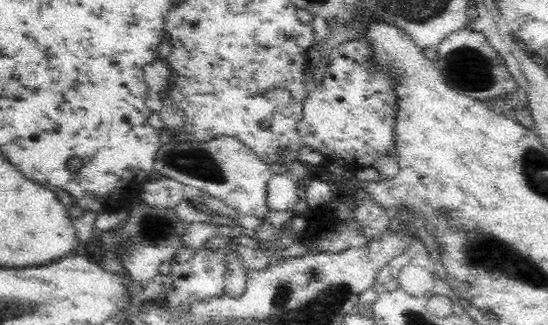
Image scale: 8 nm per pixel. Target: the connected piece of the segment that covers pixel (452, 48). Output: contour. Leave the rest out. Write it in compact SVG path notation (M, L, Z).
M468 26L446 36L431 54L439 63L446 83L458 94L487 102L495 101L518 89L505 59L487 42L485 35Z

